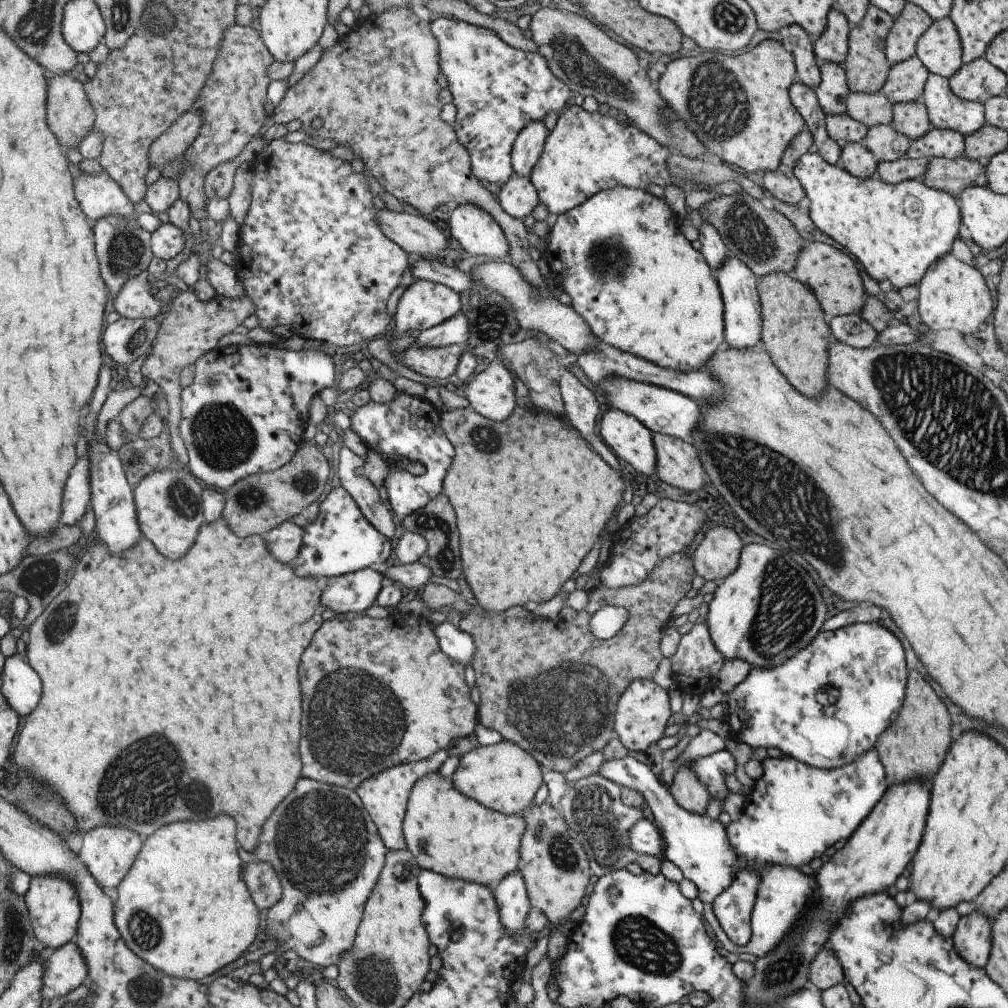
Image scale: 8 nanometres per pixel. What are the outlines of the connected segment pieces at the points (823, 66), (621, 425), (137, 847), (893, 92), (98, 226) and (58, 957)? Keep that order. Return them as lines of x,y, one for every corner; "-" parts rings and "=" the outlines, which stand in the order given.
819,62
820,83
814,88
819,106
824,114
846,112
845,99
850,91
842,66
838,63
=
608,407
599,422
599,436
609,450
633,467
633,473
650,475
655,451
652,433
634,416
=
103,825
87,831
82,838
82,846
78,852
82,863
88,868
95,880
108,891
114,890
123,882
127,873
134,866
138,854
144,845
143,836
132,828
121,825
=
915,55
910,56
889,67
879,91
891,104
920,100
928,73
=
107,215
94,224
96,232
97,252
101,258
103,278
111,292
111,300
116,299
116,294
123,285
132,278
145,272
154,256
152,249
152,232
146,231
135,215
=
67,943
49,952
46,958
43,994
47,1000
55,1001
71,994
90,978
85,955
77,943

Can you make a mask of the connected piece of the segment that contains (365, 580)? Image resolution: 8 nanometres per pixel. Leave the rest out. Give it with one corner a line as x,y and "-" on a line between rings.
381,566
365,567
347,574
332,576
325,580
325,588
320,592
320,603
327,609
331,609
337,617
363,614
363,611
373,604
377,593
381,588

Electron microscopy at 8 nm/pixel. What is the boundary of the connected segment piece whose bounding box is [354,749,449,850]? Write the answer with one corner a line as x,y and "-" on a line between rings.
443,749
428,756
425,760
403,763
402,765
386,768
381,772
376,772
375,775
370,776
354,788
355,794
358,794
359,800
361,800
373,824
375,824
379,838
381,838
381,842
383,842
387,850
406,848
402,833
402,822
411,787
413,787
414,782
417,779
421,779
424,774
439,768
448,756
448,749

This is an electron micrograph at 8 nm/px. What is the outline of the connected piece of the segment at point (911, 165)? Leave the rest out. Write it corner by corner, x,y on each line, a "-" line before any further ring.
905,156
892,161
881,161
876,164
876,176
887,184
897,184
907,179
919,180
927,163
925,157
910,159

